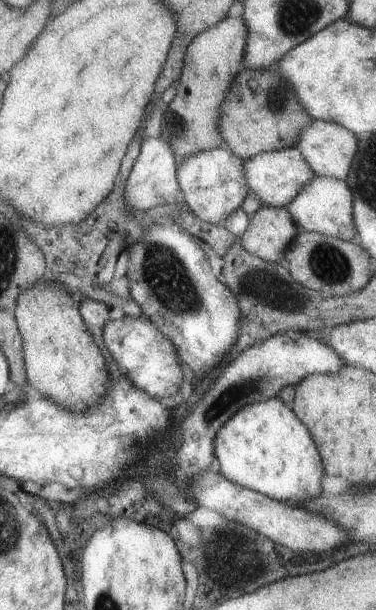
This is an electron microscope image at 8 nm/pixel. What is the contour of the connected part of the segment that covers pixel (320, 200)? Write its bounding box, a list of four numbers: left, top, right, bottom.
[285,175,360,245]

